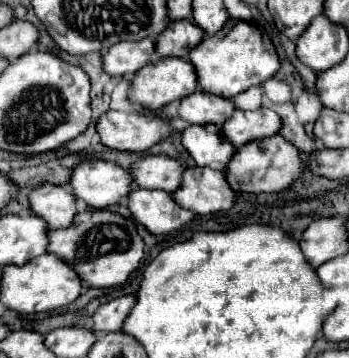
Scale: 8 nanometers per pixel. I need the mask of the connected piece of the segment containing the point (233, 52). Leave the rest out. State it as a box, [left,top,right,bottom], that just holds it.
[189,20,279,98]

